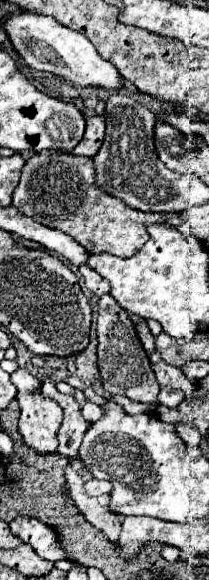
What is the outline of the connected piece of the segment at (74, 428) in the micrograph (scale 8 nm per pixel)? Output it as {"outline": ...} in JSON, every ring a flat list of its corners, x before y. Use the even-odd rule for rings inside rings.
{"outline":[[52,374,44,376,42,392,44,392,44,396,58,402,64,410,64,422,58,430,58,442,60,442,58,454,62,454,66,458,76,458,80,440,82,440,84,432,88,430,88,422,82,418,80,404,74,400,74,396,66,396,66,394,60,394,56,390,56,380]]}

